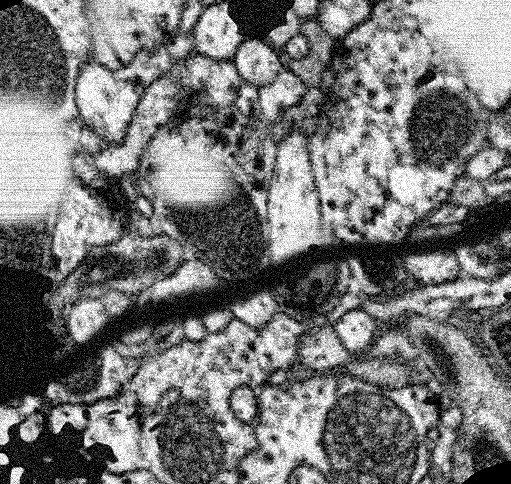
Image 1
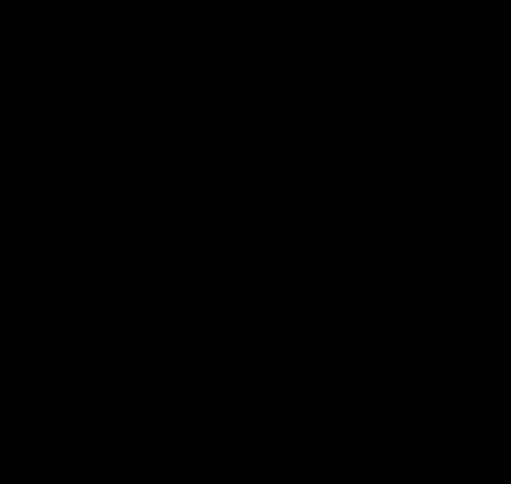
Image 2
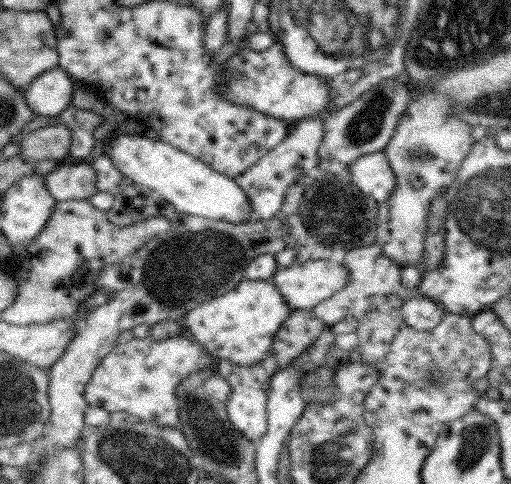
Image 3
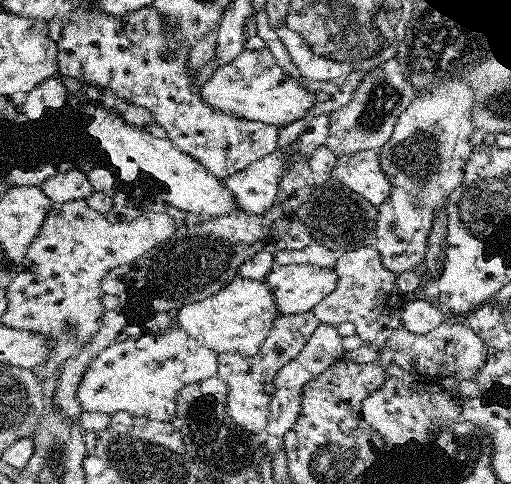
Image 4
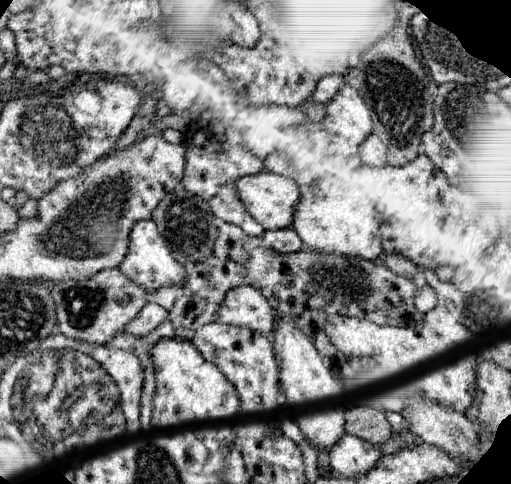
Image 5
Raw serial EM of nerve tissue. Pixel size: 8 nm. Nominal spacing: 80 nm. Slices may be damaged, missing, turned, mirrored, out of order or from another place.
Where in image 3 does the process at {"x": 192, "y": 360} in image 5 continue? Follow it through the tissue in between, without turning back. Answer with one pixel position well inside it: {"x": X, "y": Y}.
{"x": 266, "y": 81}

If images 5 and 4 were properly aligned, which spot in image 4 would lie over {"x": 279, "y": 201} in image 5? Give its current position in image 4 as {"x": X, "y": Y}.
{"x": 279, "y": 295}

